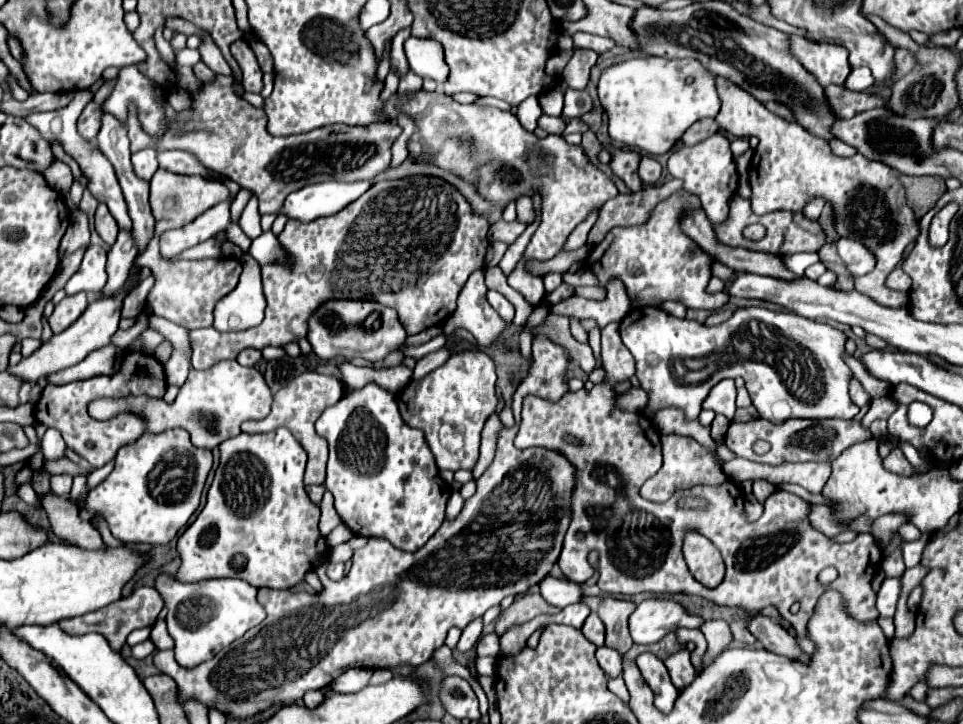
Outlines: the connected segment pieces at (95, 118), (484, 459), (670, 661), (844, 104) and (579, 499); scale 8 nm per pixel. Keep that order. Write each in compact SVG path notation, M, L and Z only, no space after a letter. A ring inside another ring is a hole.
M91 101L91 103L83 109L81 117L77 119L77 131L79 131L79 135L83 135L83 139L95 141L99 129L101 129L101 111L99 111L99 109L95 107L95 103Z
M498 414L487 421L483 433L481 433L481 455L479 455L479 461L477 461L477 467L473 469L473 479L479 479L483 475L483 471L491 465L493 457L495 457L495 449L497 449L497 437L503 429L503 423Z
M687 649L677 651L675 655L668 657L664 661L664 664L669 672L673 685L677 689L691 685L691 681L695 679L695 667L691 665L689 651Z
M829 85L825 87L825 91L827 91L827 101L831 103L831 111L835 111L839 119L851 119L861 111L885 105L885 99L881 99L873 91L857 93L857 91L849 91L843 85Z
M595 385L591 391L579 389L579 391L567 391L559 399L559 403L542 400L536 401L536 397L525 397L521 412L521 425L515 439L515 445L519 447L547 447L551 451L559 451L573 467L575 467L575 495L571 501L571 525L565 535L565 549L559 557L559 567L563 575L569 581L585 583L593 577L593 569L587 563L587 555L591 549L597 549L601 553L599 563L599 589L605 593L621 593L621 595L633 595L633 593L689 593L689 595L701 595L717 605L733 605L747 611L763 609L763 607L777 607L783 619L787 619L795 631L797 637L807 637L807 623L815 613L815 605L825 589L835 589L845 599L847 615L855 617L855 621L867 623L871 619L877 619L879 613L875 609L875 593L871 589L871 579L881 567L881 547L877 547L875 539L867 539L865 533L861 533L851 543L833 543L829 537L815 531L807 521L807 503L787 491L775 491L765 501L763 517L755 523L747 523L744 510L744 496L739 495L737 487L731 483L723 483L717 487L707 487L707 511L697 509L681 509L677 501L681 497L671 497L665 503L651 503L639 497L641 485L653 477L661 467L661 443L659 443L659 431L655 429L653 421L647 419L643 413L625 413L613 409L613 401L617 399L617 393L609 385ZM569 433L577 439L581 439L583 447L577 449L573 445L567 445L563 441L563 435ZM689 529L697 529L711 539L711 543L721 551L725 561L725 579L717 589L707 589L695 577L689 573L683 555L681 545L683 537ZM577 531L585 531L585 539L577 541ZM825 567L835 567L839 577L823 587L817 581L819 571ZM799 603L799 611L791 613L791 605Z

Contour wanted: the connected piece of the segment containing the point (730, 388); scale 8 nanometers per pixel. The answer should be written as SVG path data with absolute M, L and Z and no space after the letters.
M733 379L719 381L706 398L706 409L713 409L715 413L733 419L735 415L737 390Z

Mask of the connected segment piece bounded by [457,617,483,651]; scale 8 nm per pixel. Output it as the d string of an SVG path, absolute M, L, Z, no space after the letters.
M473 619L465 629L463 629L463 635L457 643L457 651L469 651L481 637L481 631L483 631L483 619Z

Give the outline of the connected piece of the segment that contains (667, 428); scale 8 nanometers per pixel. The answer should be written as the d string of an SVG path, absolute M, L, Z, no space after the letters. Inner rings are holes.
M667 407L667 409L661 409L657 411L655 415L655 425L657 429L667 435L667 433L679 433L679 435L687 435L687 437L693 437L695 441L699 441L701 445L709 447L711 451L715 451L715 443L709 435L709 427L703 427L697 419L689 421L683 411L675 409L675 407Z

